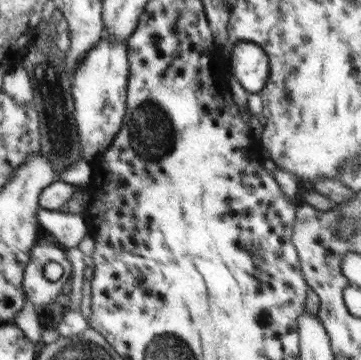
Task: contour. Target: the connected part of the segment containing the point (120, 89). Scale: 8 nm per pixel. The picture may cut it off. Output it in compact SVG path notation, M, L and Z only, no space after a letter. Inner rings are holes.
M102 35L93 48L79 60L72 77L74 120L77 124L82 159L90 164L109 148L117 132L121 130L126 112L126 91L129 77L127 42L111 40Z

